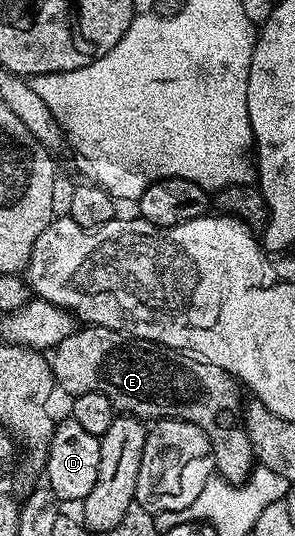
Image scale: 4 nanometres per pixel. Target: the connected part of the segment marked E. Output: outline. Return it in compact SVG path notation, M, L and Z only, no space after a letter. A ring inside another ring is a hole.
M99 325L75 328L68 339L60 339L48 360L59 390L69 395L108 395L119 414L137 417L146 423L168 417L192 423L206 430L210 437L214 468L219 476L241 483L251 475L256 462L252 443L243 428L243 390L228 371L212 367L212 363L200 363L175 349L151 345Z

